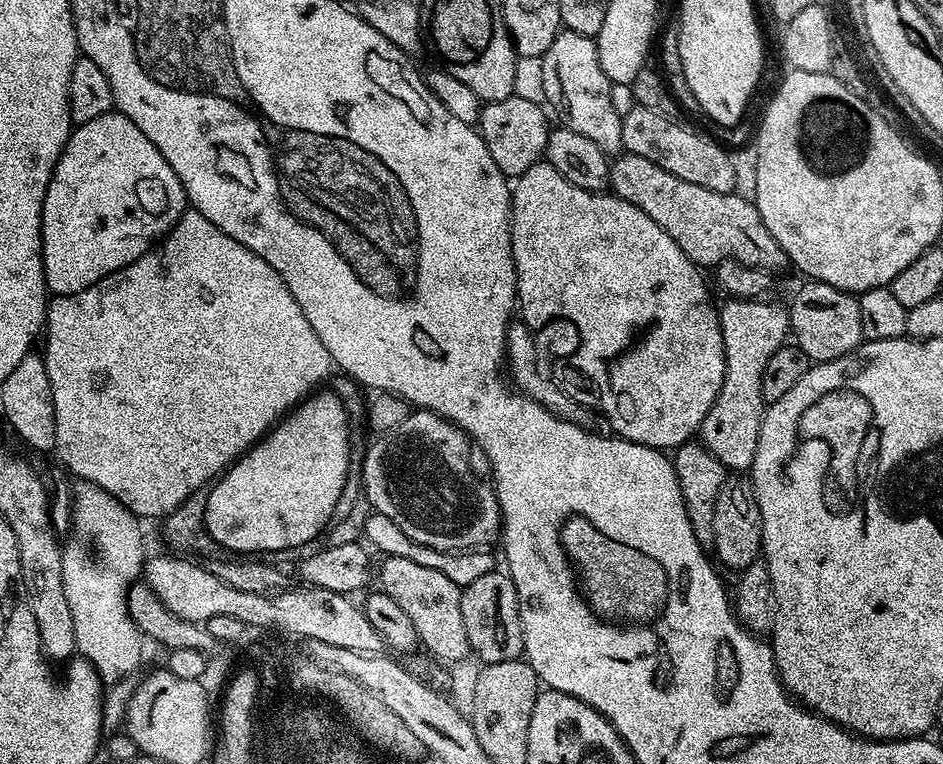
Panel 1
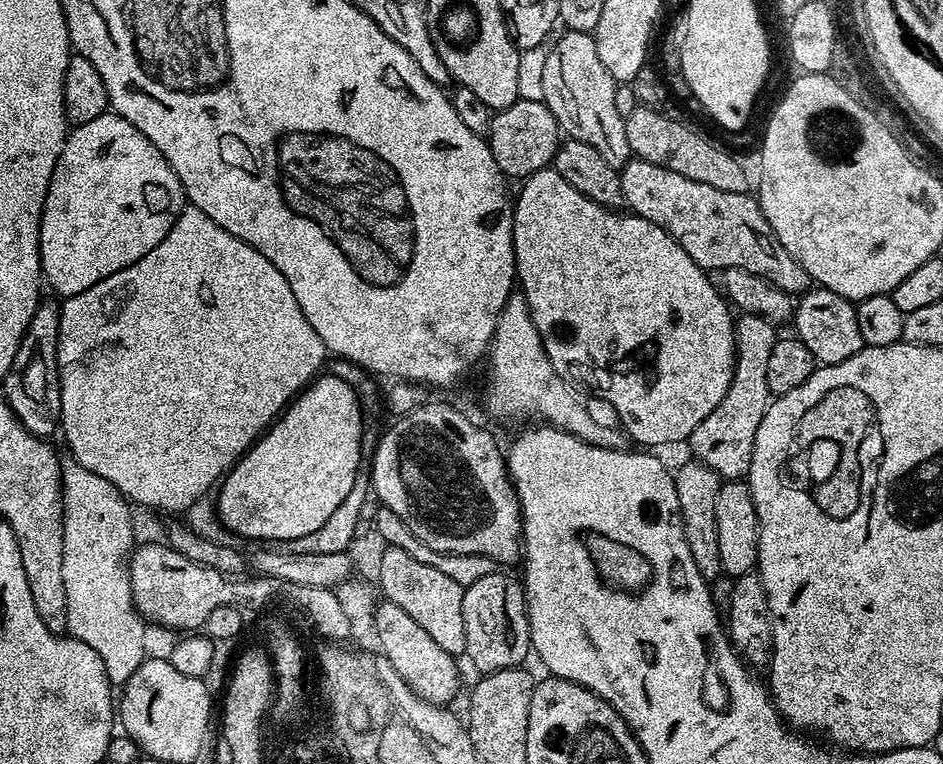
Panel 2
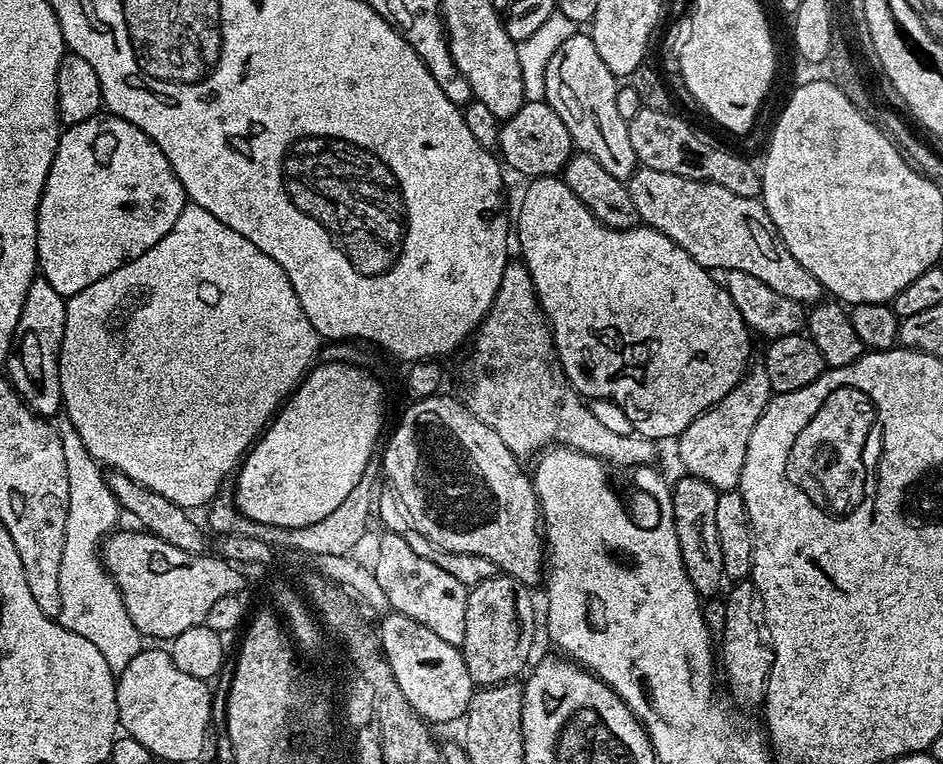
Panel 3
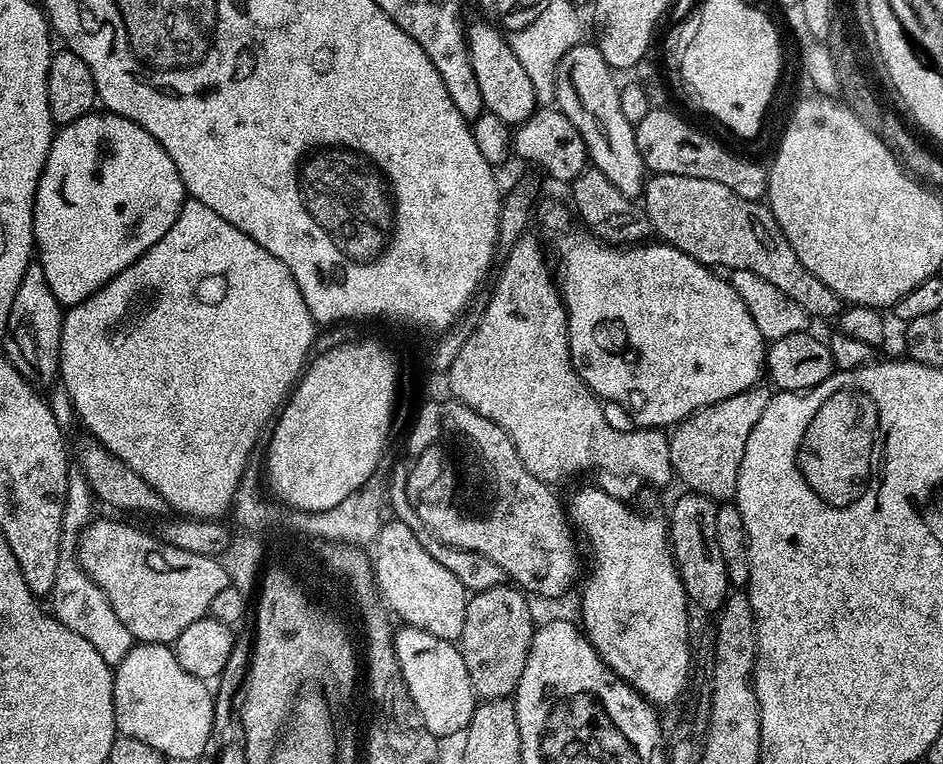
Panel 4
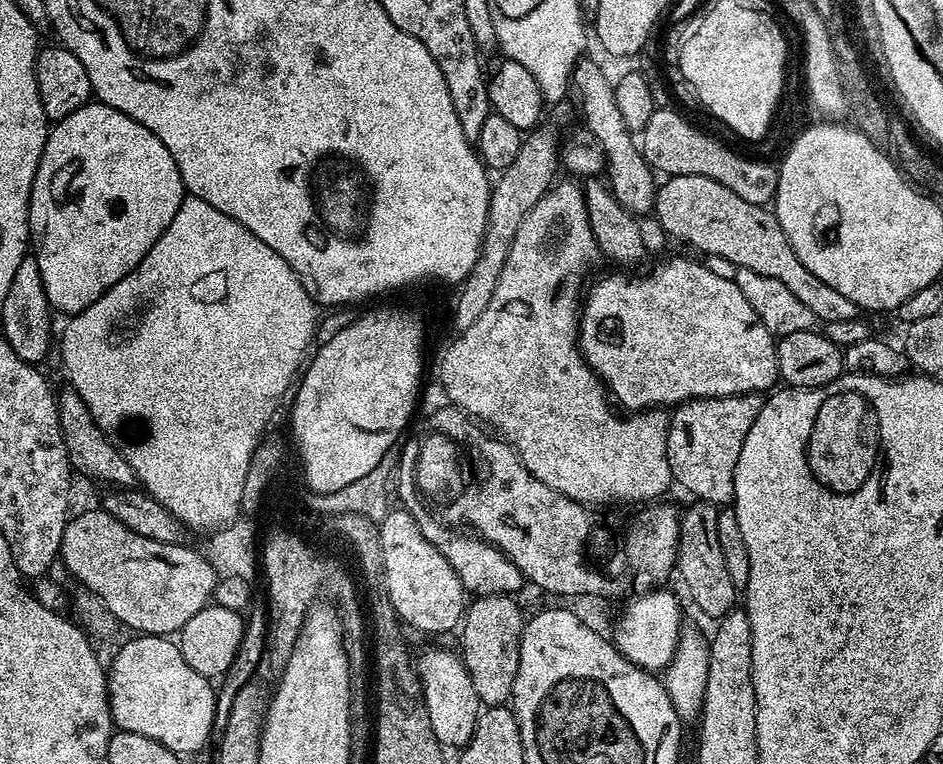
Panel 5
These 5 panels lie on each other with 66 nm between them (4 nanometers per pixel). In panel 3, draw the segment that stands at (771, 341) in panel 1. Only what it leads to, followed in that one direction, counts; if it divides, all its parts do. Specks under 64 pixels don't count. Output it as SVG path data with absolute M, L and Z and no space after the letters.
M756 362L749 367L746 375L736 383L736 388L726 398L722 398L713 408L708 408L678 437L680 444L676 452L680 455L680 464L683 471L694 478L702 478L702 482L710 482L717 492L731 492L739 489L742 478L742 466L746 462L746 446L750 446L750 434L754 434L754 426L758 426L758 418L766 410L766 406L772 401L774 393L770 386L770 378L766 374L763 363Z

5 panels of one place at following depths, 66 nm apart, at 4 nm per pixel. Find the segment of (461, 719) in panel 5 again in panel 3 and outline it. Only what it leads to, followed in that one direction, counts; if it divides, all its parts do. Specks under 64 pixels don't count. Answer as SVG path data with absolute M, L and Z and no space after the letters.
M389 611L379 621L379 631L381 650L412 710L432 726L459 721L467 712L474 691L463 651L455 644L442 642L422 622L414 622L414 618L406 618L401 612Z

